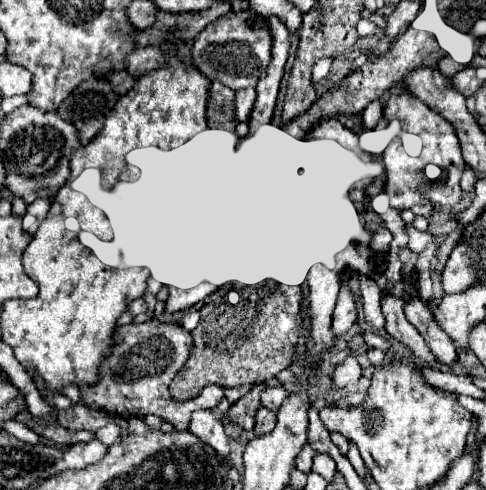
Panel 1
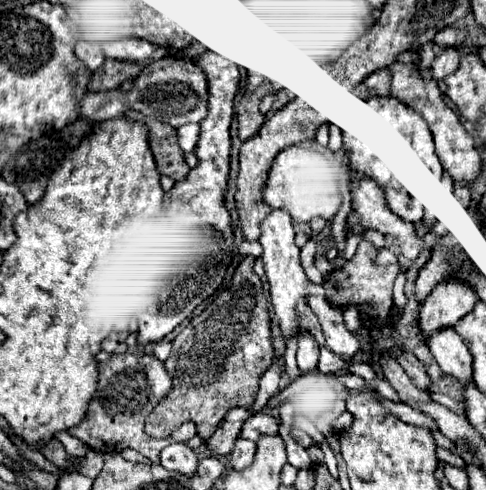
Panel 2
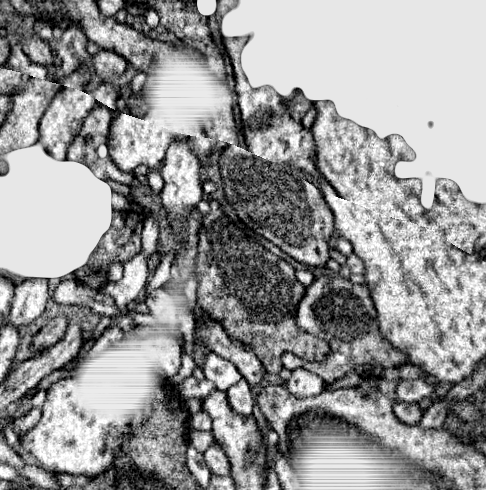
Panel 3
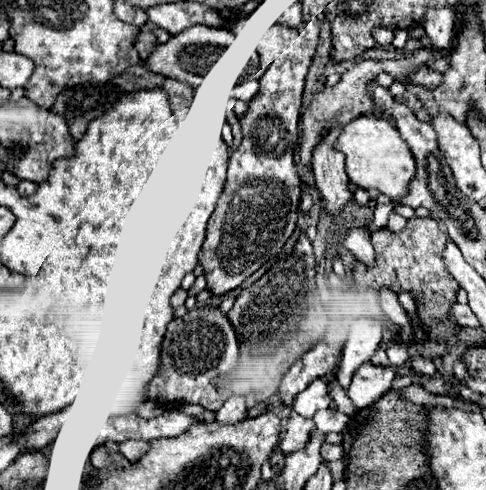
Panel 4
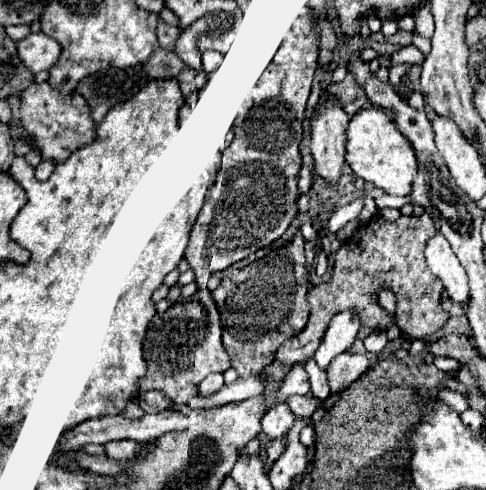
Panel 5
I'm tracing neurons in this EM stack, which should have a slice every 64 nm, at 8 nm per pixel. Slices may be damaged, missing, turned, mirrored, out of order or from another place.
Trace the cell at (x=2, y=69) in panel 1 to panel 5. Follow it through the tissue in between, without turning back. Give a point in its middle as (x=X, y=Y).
(x=37, y=52)

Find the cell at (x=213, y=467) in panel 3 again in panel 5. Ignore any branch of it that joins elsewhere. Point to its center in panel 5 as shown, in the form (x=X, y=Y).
(x=293, y=465)

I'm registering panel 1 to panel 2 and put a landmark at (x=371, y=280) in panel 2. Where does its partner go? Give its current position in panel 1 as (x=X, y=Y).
(x=408, y=259)

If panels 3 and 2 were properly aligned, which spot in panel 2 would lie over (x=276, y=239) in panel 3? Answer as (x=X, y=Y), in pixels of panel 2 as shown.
(x=190, y=305)

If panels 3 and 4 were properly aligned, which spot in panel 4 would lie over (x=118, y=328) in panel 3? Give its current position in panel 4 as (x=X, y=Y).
(x=410, y=354)

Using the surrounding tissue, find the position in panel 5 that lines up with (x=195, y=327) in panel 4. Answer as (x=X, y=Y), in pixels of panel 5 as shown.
(x=171, y=327)

